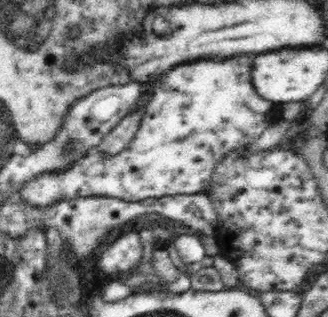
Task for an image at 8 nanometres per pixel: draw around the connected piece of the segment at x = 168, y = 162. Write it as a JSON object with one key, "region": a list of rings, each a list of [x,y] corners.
{"region":[[[249,55],[229,57],[229,59],[201,59],[195,63],[177,65],[160,79],[163,87],[155,87],[151,95],[144,99],[144,114],[139,129],[131,143],[117,155],[107,157],[104,153],[91,154],[78,159],[71,167],[58,172],[43,172],[37,179],[27,183],[19,192],[20,198],[35,207],[47,207],[55,201],[102,195],[123,199],[131,203],[142,202],[149,197],[172,195],[193,195],[202,193],[212,184],[215,164],[231,150],[243,148],[252,143],[269,126],[279,122],[282,104],[263,99],[251,83],[251,63]]]}

